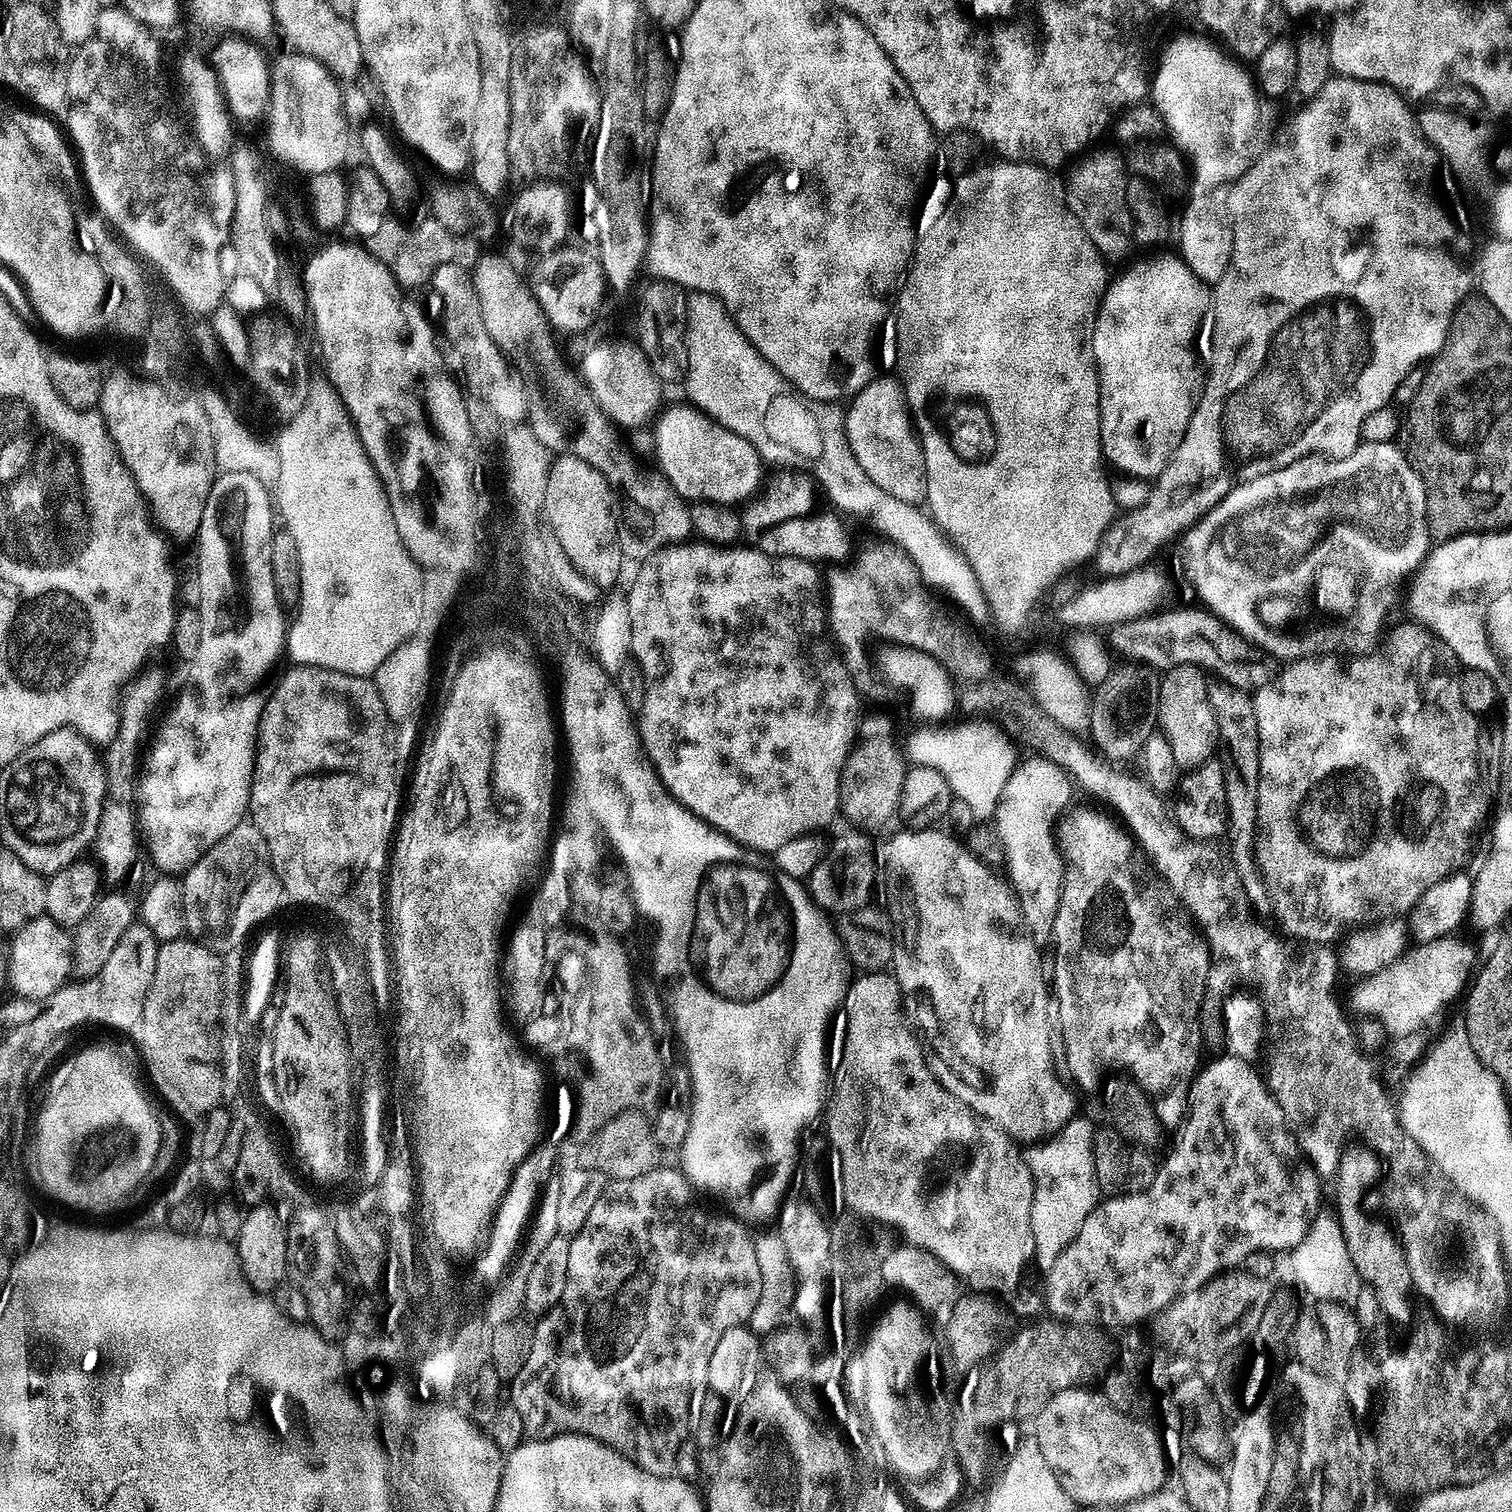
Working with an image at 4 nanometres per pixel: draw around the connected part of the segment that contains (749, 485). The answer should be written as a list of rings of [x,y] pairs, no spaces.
[[[683,403],[676,404],[673,408],[665,407],[655,417],[656,429],[652,432],[656,460],[660,463],[656,464],[678,495],[688,502],[708,500],[712,504],[733,506],[732,504],[744,499],[754,488],[759,489],[762,484],[762,456],[756,445],[726,430],[717,420],[711,420],[691,403]]]

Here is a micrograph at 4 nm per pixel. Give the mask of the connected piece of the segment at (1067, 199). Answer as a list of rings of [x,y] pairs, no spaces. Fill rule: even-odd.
[[[1112,148],[1091,152],[1081,155],[1067,169],[1068,181],[1064,184],[1064,192],[1062,188],[1062,199],[1074,214],[1074,218],[1080,220],[1084,233],[1105,261],[1113,262],[1112,260],[1122,259],[1131,248],[1134,248],[1131,236],[1132,216],[1124,202],[1130,176],[1126,171],[1125,157],[1121,153],[1119,156]]]

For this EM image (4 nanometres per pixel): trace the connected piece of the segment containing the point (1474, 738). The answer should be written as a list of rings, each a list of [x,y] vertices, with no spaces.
[[[1407,622],[1401,628],[1396,628],[1392,632],[1392,637],[1381,646],[1377,652],[1371,650],[1363,654],[1349,655],[1349,660],[1343,660],[1340,654],[1317,654],[1311,658],[1298,660],[1287,665],[1288,668],[1279,673],[1279,676],[1264,688],[1255,689],[1254,701],[1257,714],[1258,742],[1260,743],[1260,777],[1258,778],[1257,792],[1257,824],[1256,824],[1256,864],[1260,869],[1260,874],[1268,888],[1268,899],[1270,901],[1271,911],[1276,911],[1276,916],[1280,919],[1280,924],[1289,932],[1289,937],[1297,936],[1312,946],[1324,946],[1329,943],[1328,939],[1335,934],[1336,928],[1332,924],[1352,924],[1348,926],[1367,926],[1377,918],[1400,918],[1405,914],[1411,913],[1412,907],[1438,882],[1448,879],[1455,872],[1461,871],[1465,867],[1464,863],[1468,860],[1468,855],[1472,852],[1472,839],[1476,836],[1476,831],[1480,828],[1480,823],[1484,820],[1484,815],[1489,815],[1490,804],[1488,808],[1488,796],[1484,793],[1484,784],[1482,773],[1478,770],[1478,758],[1476,751],[1482,742],[1480,736],[1480,724],[1477,713],[1466,710],[1466,702],[1462,702],[1462,690],[1460,689],[1460,677],[1457,669],[1452,669],[1454,657],[1443,644],[1439,643],[1435,636],[1415,623]]]

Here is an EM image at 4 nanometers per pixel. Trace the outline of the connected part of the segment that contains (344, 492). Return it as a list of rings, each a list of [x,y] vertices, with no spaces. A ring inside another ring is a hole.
[[[323,382],[324,384],[313,383],[308,389],[308,396],[310,398],[308,409],[304,409],[304,415],[300,420],[296,420],[296,424],[293,424],[292,431],[284,432],[283,440],[280,440],[280,450],[283,453],[283,467],[284,476],[281,476],[280,487],[280,501],[283,501],[284,510],[287,513],[288,522],[292,526],[292,530],[296,534],[296,538],[300,541],[301,559],[304,559],[304,615],[299,615],[291,623],[291,626],[286,632],[286,656],[293,665],[296,666],[311,666],[313,668],[329,668],[335,672],[341,672],[342,674],[350,674],[351,676],[363,676],[365,678],[371,677],[378,670],[378,666],[382,666],[382,662],[386,662],[386,658],[392,653],[392,651],[399,646],[399,644],[405,644],[407,641],[404,636],[408,635],[416,625],[417,615],[420,613],[421,607],[421,590],[420,590],[420,570],[421,565],[417,564],[416,559],[408,553],[406,546],[402,542],[402,538],[398,534],[398,526],[394,526],[394,514],[392,513],[392,507],[388,501],[388,496],[384,493],[384,483],[380,480],[380,475],[376,472],[376,467],[370,462],[370,458],[366,454],[366,450],[362,446],[359,434],[356,433],[356,423],[352,420],[352,415],[348,413],[348,407],[345,404],[343,397],[339,395],[336,388],[331,383]]]

